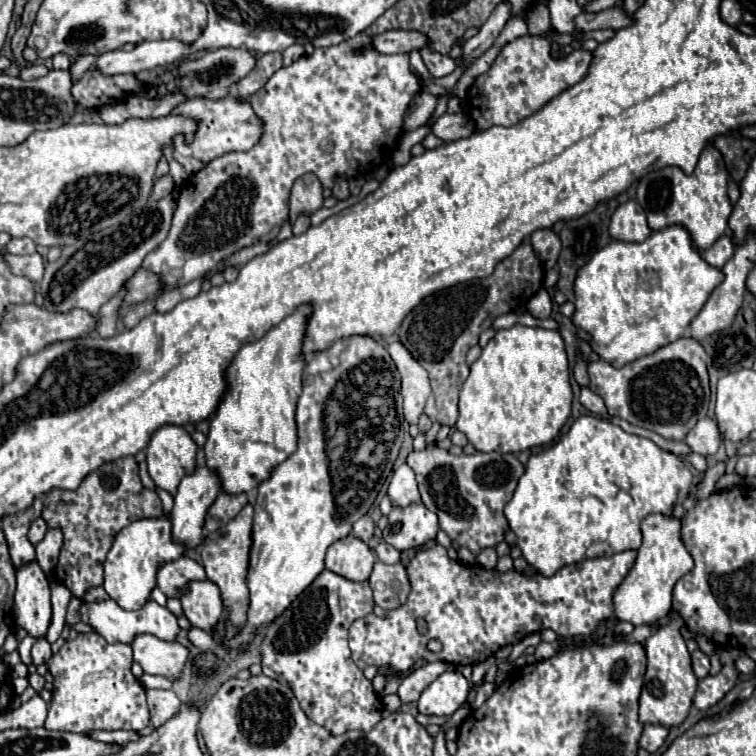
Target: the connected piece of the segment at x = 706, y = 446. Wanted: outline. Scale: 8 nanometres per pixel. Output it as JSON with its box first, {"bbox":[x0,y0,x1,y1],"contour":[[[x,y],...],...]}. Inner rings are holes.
{"bbox":[686,418,722,456],"contour":[[[700,418],[698,424],[686,434],[686,444],[692,448],[692,452],[708,456],[718,450],[722,442],[722,436],[718,432],[718,424],[712,418]]]}

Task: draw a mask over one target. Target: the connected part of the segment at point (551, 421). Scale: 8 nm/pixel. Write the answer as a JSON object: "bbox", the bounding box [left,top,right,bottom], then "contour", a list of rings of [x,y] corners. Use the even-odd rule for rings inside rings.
{"bbox":[456,324,572,452],"contour":[[[514,324],[512,328],[498,330],[486,344],[480,358],[470,366],[470,376],[460,392],[460,416],[456,428],[468,436],[468,440],[480,452],[522,452],[532,446],[552,442],[560,428],[568,422],[572,406],[570,368],[566,348],[560,332],[546,330],[540,326]]]}

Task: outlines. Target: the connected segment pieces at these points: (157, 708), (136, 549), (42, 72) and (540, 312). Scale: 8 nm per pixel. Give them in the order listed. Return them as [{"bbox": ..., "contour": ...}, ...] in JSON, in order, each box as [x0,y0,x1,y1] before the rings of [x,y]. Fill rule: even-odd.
[{"bbox":[146,690,180,728],"contour":[[[148,690],[146,700],[150,708],[150,722],[154,728],[160,728],[164,722],[174,718],[180,712],[180,700],[172,690]]]},{"bbox":[104,514,184,610],"contour":[[[168,514],[158,518],[142,518],[122,528],[104,562],[104,590],[124,610],[142,608],[150,598],[156,584],[156,568],[168,560],[176,560],[184,554],[184,544],[172,540],[172,522]]]},{"bbox":[20,64,50,80],"contour":[[[30,64],[26,66],[22,72],[20,72],[20,78],[22,80],[34,80],[34,78],[40,78],[40,76],[46,76],[50,70],[44,66],[44,64]]]},{"bbox":[526,288,552,318],"contour":[[[540,288],[536,292],[536,296],[526,304],[526,308],[536,318],[548,318],[550,312],[552,312],[552,298],[550,298],[548,290],[546,288]]]}]

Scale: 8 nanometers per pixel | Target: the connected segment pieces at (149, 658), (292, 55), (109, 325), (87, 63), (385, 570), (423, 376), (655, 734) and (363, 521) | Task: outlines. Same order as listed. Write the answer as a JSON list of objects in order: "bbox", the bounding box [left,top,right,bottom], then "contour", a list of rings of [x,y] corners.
[{"bbox":[130,634,188,678],"contour":[[[138,634],[130,646],[134,650],[134,660],[150,674],[180,678],[188,662],[188,650],[176,640],[168,642],[152,634]]]},{"bbox":[282,44,304,66],"contour":[[[294,44],[292,48],[286,48],[282,54],[284,54],[284,66],[290,66],[292,62],[296,62],[304,54],[304,48],[300,44]]]},{"bbox":[98,290,124,338],"contour":[[[120,290],[118,296],[108,300],[106,306],[100,308],[100,328],[98,328],[98,334],[102,338],[112,338],[116,334],[116,308],[122,306],[122,296],[124,296],[124,290]]]},{"bbox":[72,54,98,80],"contour":[[[84,54],[84,56],[72,66],[72,80],[78,80],[84,70],[88,70],[88,68],[92,68],[92,66],[96,64],[96,60],[98,60],[98,56],[94,56],[94,54]]]},{"bbox":[368,560,410,610],"contour":[[[378,560],[374,564],[374,570],[372,570],[368,582],[374,592],[374,602],[384,610],[398,608],[400,604],[404,604],[404,600],[408,598],[408,592],[410,592],[406,568],[400,562],[384,564]]]},{"bbox":[388,340,430,424],"contour":[[[396,340],[388,344],[388,352],[402,376],[402,398],[404,416],[410,424],[416,424],[424,412],[426,398],[430,396],[430,378],[426,368],[406,350],[406,346]]]},{"bbox":[640,724,668,752],"contour":[[[646,724],[644,726],[644,732],[642,732],[642,738],[640,738],[640,746],[648,752],[656,752],[664,740],[668,736],[668,728],[666,726],[660,726],[660,724]]]},{"bbox":[352,514,376,542],"contour":[[[364,514],[356,524],[354,524],[354,528],[352,528],[352,534],[354,536],[358,536],[360,540],[364,540],[364,542],[368,542],[370,538],[372,538],[372,534],[374,534],[374,528],[376,528],[376,524],[374,524],[374,520],[368,516],[368,514]]]}]

